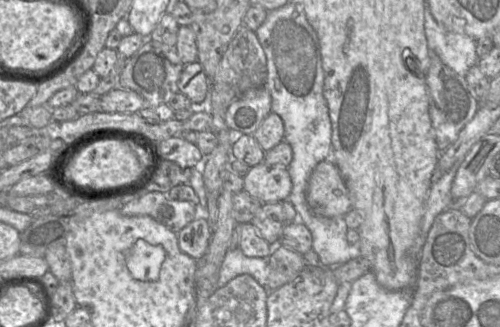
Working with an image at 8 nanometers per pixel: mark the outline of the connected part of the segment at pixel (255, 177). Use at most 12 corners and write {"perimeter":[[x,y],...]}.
{"perimeter":[[264,162],[244,175],[244,190],[262,203],[288,200],[288,167]]}

